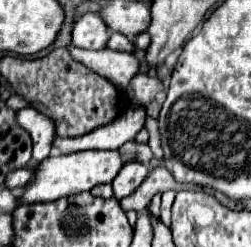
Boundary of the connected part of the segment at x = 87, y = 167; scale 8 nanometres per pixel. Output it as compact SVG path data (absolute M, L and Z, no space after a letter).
M91 149L85 153L47 157L33 169L33 179L23 187L23 195L19 197L19 203L47 203L47 201L81 193L81 191L89 191L97 183L111 183L121 167L123 167L123 161L117 151Z

